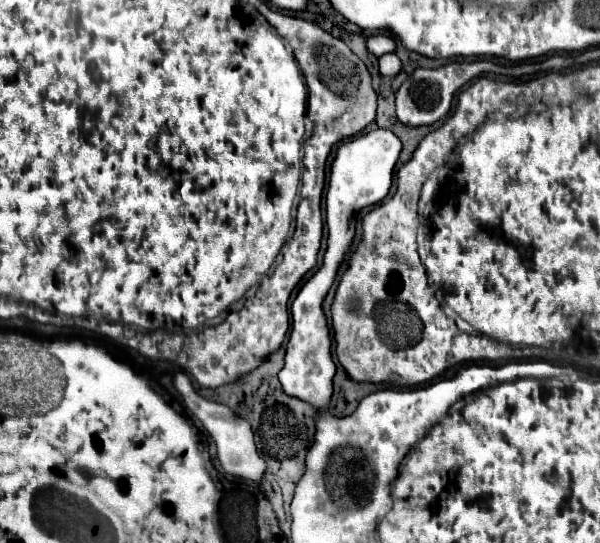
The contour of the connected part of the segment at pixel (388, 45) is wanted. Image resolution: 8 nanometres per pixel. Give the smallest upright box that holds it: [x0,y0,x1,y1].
[367,34,395,58]

